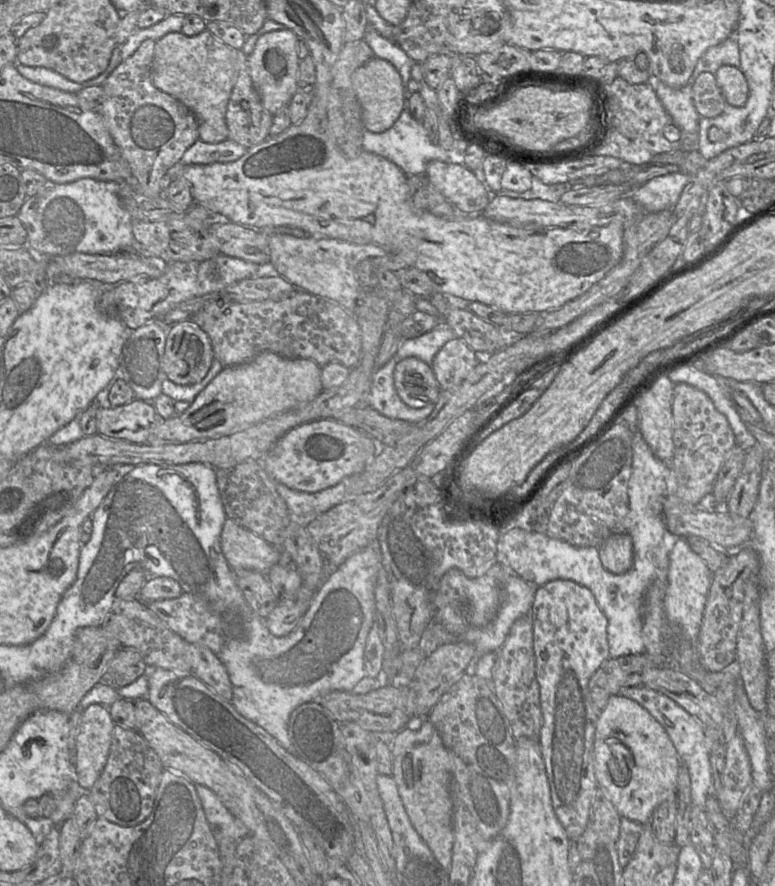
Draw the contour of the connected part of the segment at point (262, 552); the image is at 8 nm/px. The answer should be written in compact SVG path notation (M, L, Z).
M226 518L221 533L222 552L232 569L266 574L280 560L280 549L252 531Z

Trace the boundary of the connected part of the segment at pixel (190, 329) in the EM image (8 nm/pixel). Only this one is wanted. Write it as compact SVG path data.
M193 322L171 327L163 358L167 379L180 385L199 383L209 372L214 350L208 334Z

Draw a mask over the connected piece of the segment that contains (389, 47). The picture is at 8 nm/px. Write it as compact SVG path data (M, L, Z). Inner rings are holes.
M369 28L363 40L373 50L374 57L387 60L397 69L402 78L403 89L408 88L408 82L411 79L411 68L415 61L393 40L383 37L374 29Z

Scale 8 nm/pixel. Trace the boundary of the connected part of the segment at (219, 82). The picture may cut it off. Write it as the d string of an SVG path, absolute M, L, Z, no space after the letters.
M208 30L195 36L172 32L156 41L152 82L196 116L199 140L205 143L216 144L228 139L225 115L237 79L237 51Z

